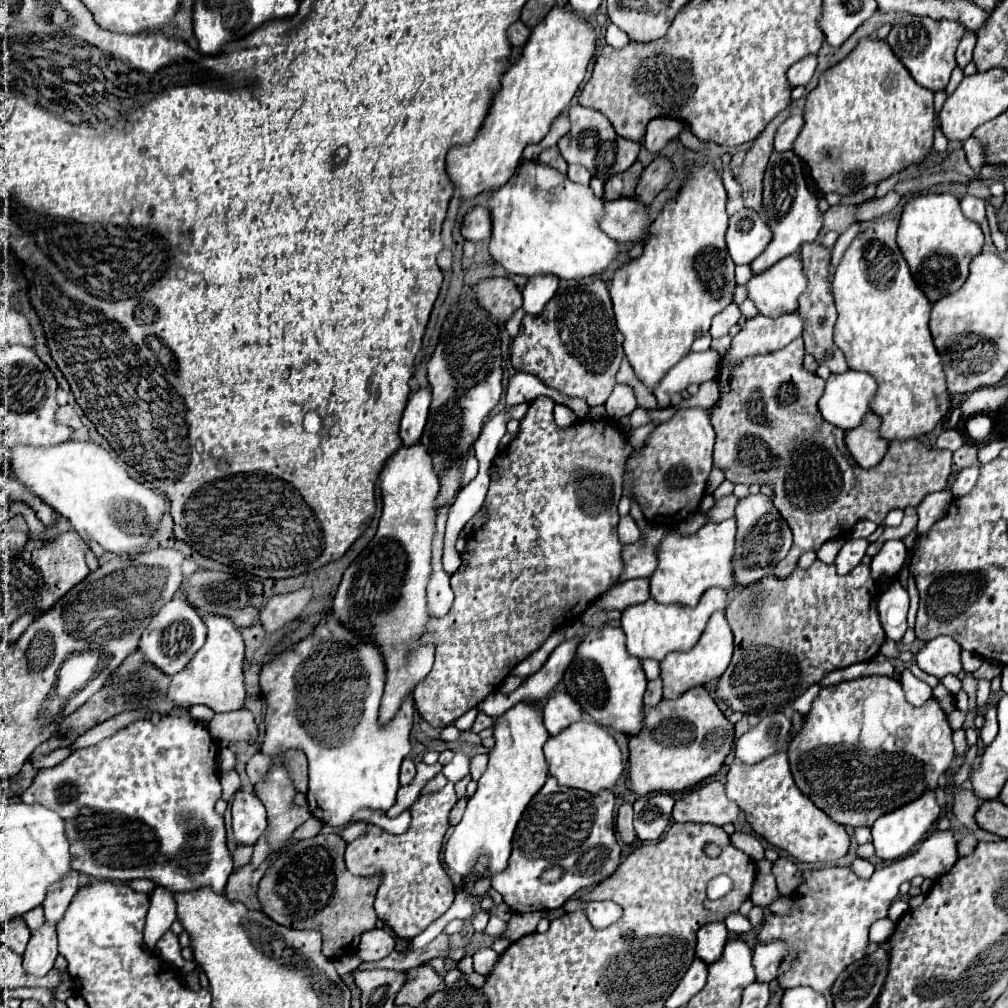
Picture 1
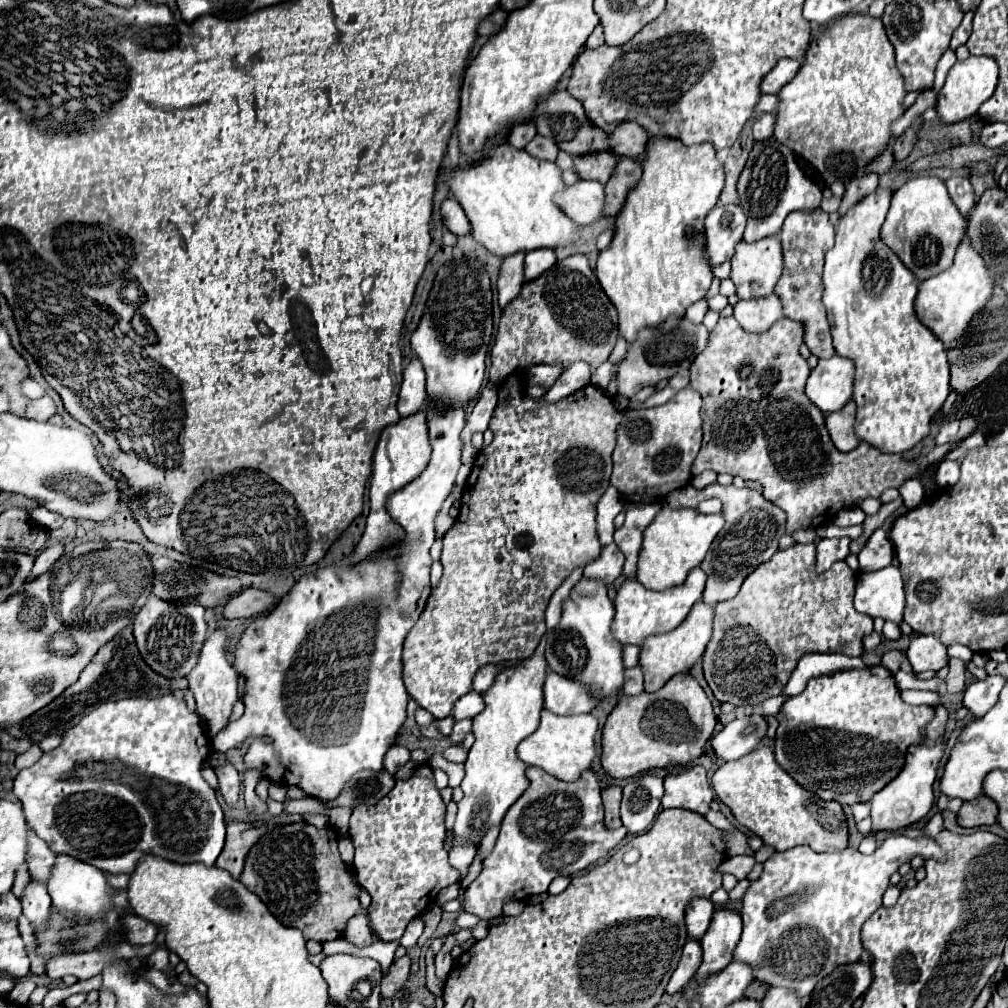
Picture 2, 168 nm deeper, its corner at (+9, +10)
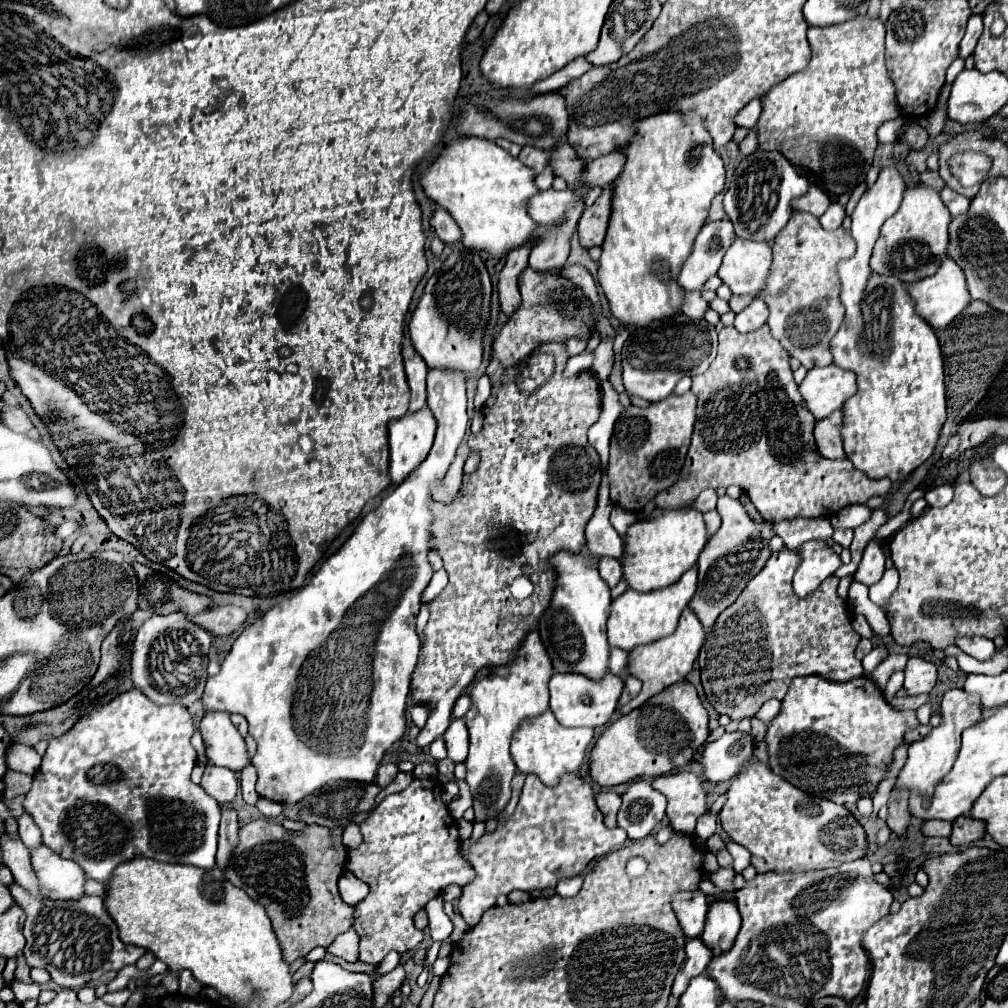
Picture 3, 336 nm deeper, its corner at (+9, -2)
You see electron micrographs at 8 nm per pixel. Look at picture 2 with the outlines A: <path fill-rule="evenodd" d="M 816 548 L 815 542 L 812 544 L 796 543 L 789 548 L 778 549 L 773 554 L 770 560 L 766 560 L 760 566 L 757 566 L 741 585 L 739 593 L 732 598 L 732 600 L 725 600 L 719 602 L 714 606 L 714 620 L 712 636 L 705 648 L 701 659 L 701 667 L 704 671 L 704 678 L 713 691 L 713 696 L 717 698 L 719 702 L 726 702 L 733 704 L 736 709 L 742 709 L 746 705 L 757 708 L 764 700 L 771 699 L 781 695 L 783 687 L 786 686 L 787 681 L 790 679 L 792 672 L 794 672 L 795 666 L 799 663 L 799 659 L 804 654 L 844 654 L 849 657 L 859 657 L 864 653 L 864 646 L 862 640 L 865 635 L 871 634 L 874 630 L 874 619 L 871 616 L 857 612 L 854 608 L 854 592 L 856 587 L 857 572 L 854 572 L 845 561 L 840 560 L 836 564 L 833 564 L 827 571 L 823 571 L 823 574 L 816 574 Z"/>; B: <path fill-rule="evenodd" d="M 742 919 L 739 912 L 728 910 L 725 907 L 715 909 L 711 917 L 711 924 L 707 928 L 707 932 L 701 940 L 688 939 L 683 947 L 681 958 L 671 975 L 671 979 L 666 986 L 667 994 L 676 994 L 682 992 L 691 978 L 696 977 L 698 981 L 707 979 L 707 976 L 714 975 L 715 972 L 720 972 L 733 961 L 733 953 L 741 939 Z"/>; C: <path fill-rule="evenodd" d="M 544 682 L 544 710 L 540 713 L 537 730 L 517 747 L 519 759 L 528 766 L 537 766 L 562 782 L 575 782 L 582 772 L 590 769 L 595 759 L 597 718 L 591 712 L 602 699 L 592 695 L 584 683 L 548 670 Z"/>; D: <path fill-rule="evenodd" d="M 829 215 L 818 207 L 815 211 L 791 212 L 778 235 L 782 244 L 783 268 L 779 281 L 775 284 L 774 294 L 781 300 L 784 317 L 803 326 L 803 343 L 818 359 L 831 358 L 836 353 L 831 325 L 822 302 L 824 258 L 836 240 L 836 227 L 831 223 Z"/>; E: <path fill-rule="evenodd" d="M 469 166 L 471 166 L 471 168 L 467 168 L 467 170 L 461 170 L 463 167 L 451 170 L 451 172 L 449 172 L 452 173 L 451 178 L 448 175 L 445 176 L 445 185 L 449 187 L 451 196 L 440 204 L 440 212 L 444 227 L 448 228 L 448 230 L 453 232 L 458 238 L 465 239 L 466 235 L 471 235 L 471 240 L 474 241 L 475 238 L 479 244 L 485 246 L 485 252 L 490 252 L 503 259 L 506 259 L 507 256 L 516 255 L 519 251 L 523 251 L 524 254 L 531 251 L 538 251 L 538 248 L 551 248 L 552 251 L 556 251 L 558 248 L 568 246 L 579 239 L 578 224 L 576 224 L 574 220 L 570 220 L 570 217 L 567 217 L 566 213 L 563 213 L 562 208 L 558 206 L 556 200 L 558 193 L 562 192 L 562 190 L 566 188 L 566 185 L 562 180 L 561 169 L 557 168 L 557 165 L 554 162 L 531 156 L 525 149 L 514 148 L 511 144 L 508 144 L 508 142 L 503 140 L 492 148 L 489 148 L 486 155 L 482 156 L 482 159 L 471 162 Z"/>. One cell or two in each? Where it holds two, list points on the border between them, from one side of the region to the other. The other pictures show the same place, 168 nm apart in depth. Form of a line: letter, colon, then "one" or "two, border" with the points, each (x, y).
A: one
B: two, border (700, 940), (702, 959), (694, 973), (695, 976)
C: two, border (544, 709), (546, 708), (558, 714), (584, 713)
D: one
E: two, border (451, 196), (464, 212), (471, 234)

